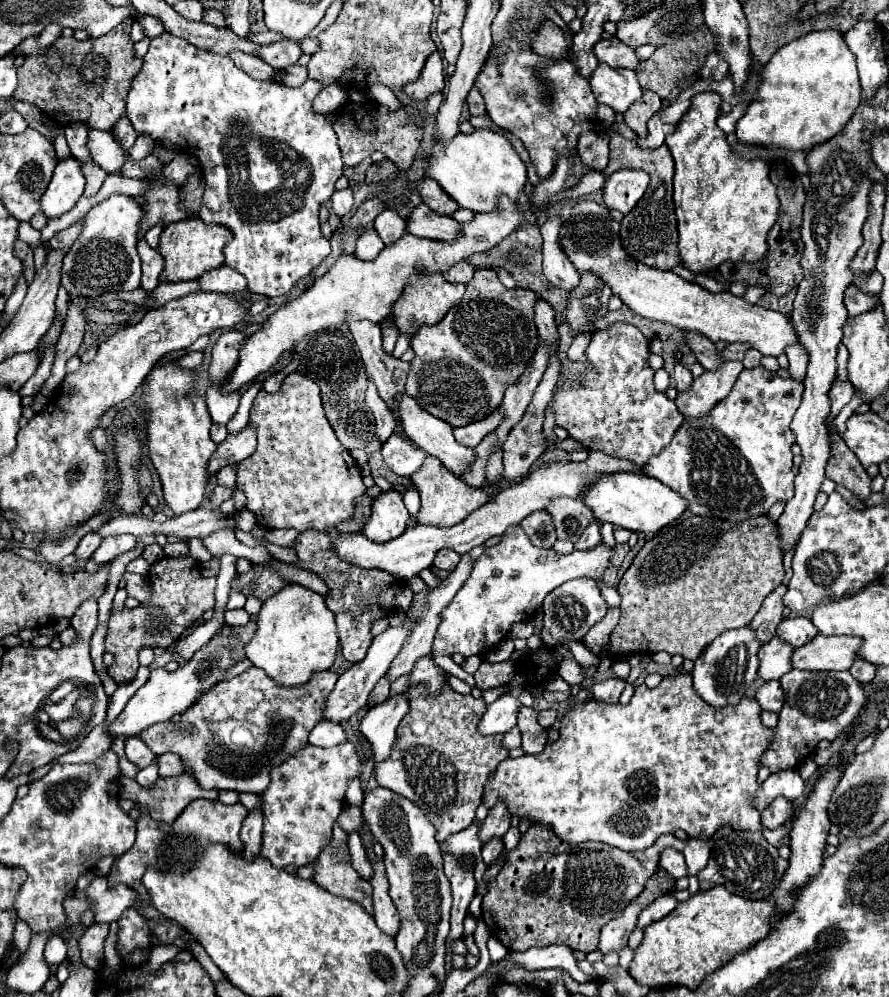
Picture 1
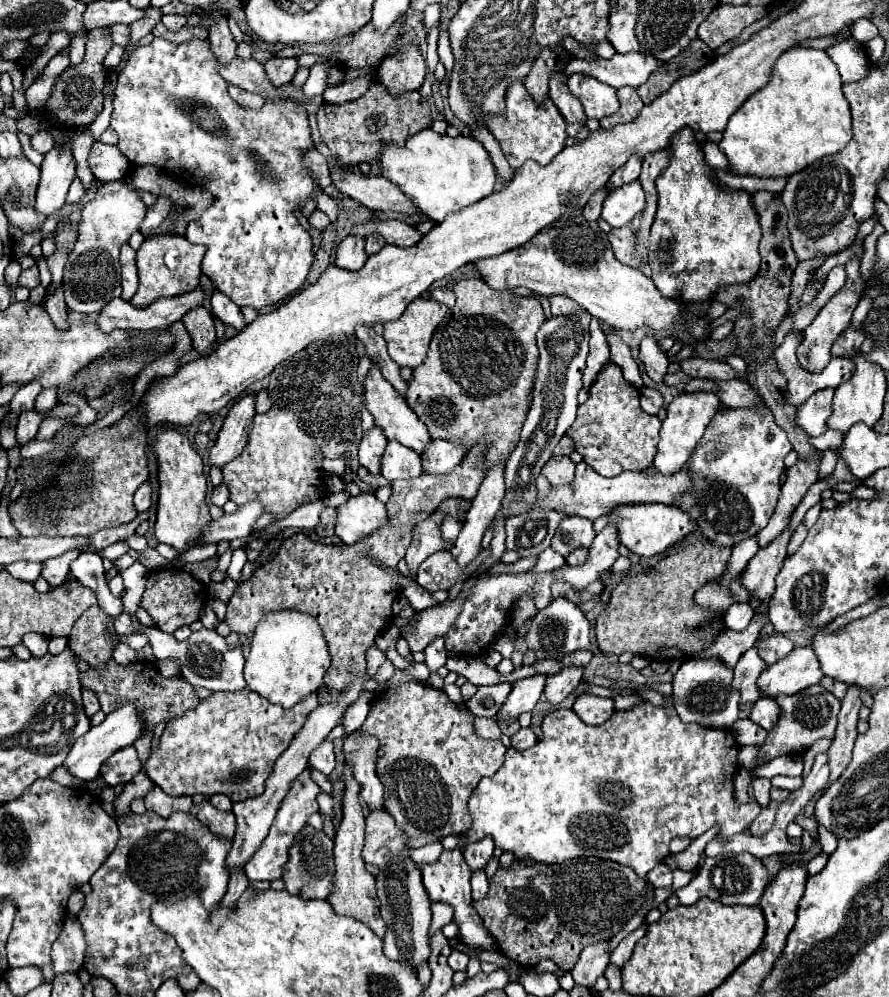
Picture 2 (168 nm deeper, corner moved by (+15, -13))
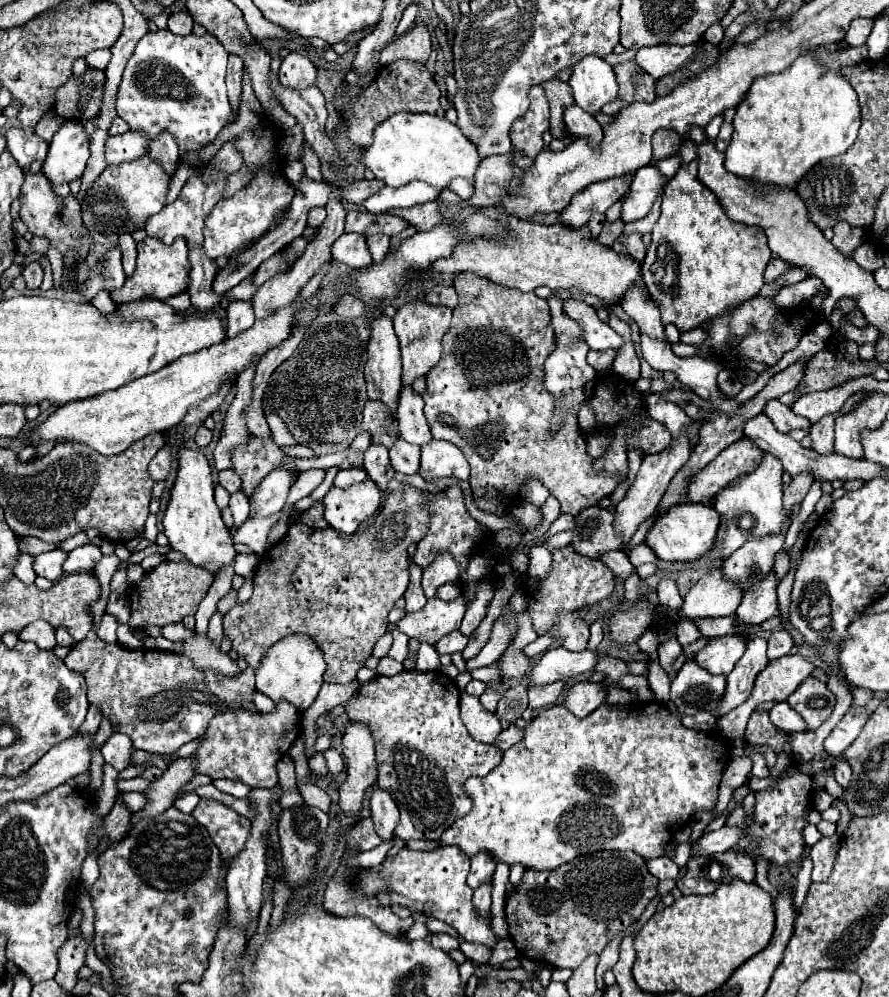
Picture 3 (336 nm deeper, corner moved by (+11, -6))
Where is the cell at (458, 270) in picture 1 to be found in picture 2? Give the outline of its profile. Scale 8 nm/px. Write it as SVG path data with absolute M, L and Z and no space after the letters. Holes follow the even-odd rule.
M438 289L438 291L432 291L430 297L432 297L434 301L444 303L446 307L454 307L454 303L456 303L456 295L454 295L452 289Z

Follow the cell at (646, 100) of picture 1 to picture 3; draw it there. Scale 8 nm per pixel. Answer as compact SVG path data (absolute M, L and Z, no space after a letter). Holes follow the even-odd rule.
M622 62L614 66L616 80L620 86L618 98L602 106L602 112L608 116L618 114L624 106L634 102L654 102L656 100L656 82L648 76L636 62Z

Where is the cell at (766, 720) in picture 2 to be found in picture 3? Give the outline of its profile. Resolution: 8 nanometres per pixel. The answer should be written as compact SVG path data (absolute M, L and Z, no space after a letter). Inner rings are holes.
M778 702L774 704L774 708L770 710L770 720L772 724L782 730L782 732L804 732L806 730L806 722L800 718L798 712L794 712L788 702Z

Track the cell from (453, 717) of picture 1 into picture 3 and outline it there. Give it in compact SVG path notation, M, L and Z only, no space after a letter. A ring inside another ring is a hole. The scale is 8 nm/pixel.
M406 670L396 676L376 676L366 684L358 684L356 692L350 700L344 702L346 714L350 720L364 722L370 726L372 736L376 740L376 762L378 762L378 786L386 790L398 810L400 824L396 826L396 836L402 840L422 838L422 840L438 840L440 834L452 826L454 818L460 818L472 810L472 800L464 794L464 782L470 776L486 776L494 766L500 764L502 752L492 744L476 742L464 722L460 720L460 690L454 680L450 680L444 672L418 672Z

